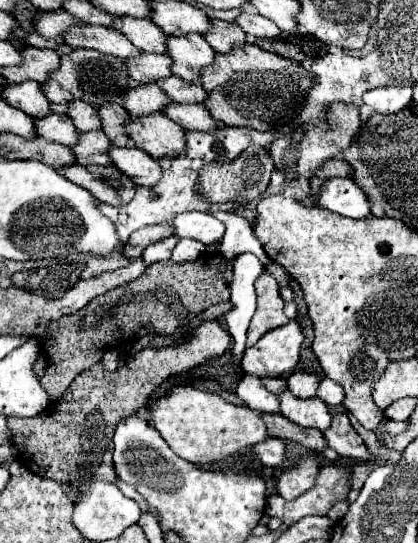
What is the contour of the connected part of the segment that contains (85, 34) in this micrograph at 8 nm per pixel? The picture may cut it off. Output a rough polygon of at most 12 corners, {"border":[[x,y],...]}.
{"border":[[85,22],[67,32],[71,48],[121,60],[141,54],[119,30]]}

